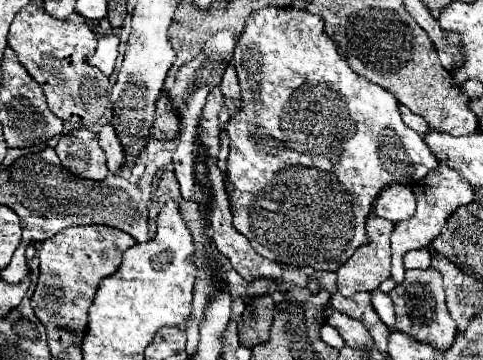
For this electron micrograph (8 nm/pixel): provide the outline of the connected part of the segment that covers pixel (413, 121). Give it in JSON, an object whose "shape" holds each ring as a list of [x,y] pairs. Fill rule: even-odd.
{"shape":[[[401,106],[401,116],[403,116],[403,120],[405,120],[405,124],[409,126],[409,128],[413,128],[413,130],[417,130],[419,134],[421,132],[427,132],[429,130],[429,124],[421,118],[421,116],[417,116],[417,114],[413,114],[407,106]]]}

